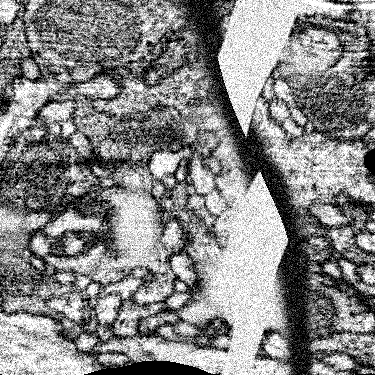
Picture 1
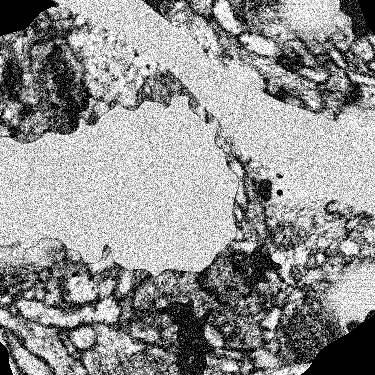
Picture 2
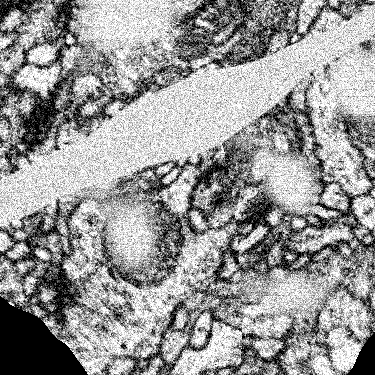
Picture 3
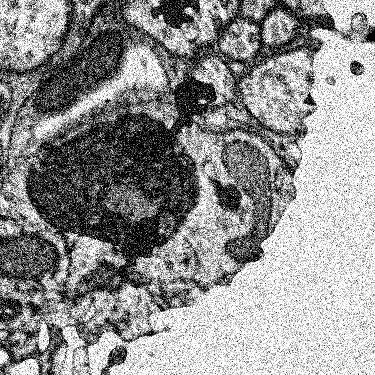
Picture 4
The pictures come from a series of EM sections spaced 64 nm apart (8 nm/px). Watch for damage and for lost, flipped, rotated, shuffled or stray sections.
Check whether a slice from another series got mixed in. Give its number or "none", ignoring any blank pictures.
4

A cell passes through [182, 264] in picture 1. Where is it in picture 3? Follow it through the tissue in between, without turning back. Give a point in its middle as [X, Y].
[70, 57]

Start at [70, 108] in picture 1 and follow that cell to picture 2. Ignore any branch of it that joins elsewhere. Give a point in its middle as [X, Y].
[263, 358]

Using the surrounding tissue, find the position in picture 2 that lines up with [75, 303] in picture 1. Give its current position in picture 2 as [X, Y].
[367, 228]

